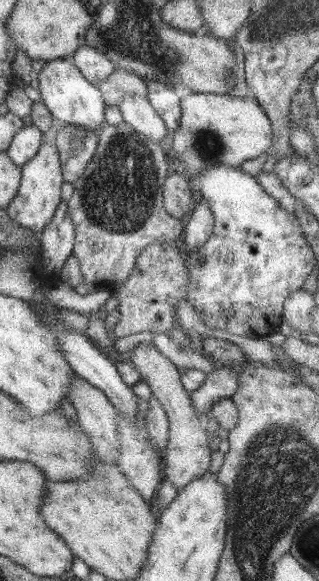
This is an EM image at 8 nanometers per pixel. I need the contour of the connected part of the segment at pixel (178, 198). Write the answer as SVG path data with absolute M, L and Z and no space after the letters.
M172 169L165 178L162 186L163 207L172 218L180 220L189 212L190 198L195 194L188 180L178 169Z

